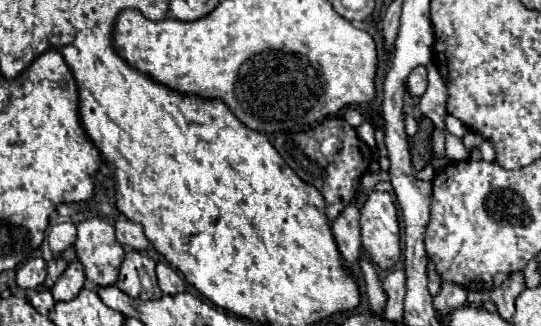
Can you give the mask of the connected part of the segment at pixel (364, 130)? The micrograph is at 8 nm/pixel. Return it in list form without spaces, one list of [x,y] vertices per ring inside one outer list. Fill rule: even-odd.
[[[368,121],[362,123],[356,131],[358,131],[358,135],[360,135],[362,141],[366,141],[370,147],[376,147],[376,141],[374,141],[374,129],[372,129],[372,125],[370,125]]]

